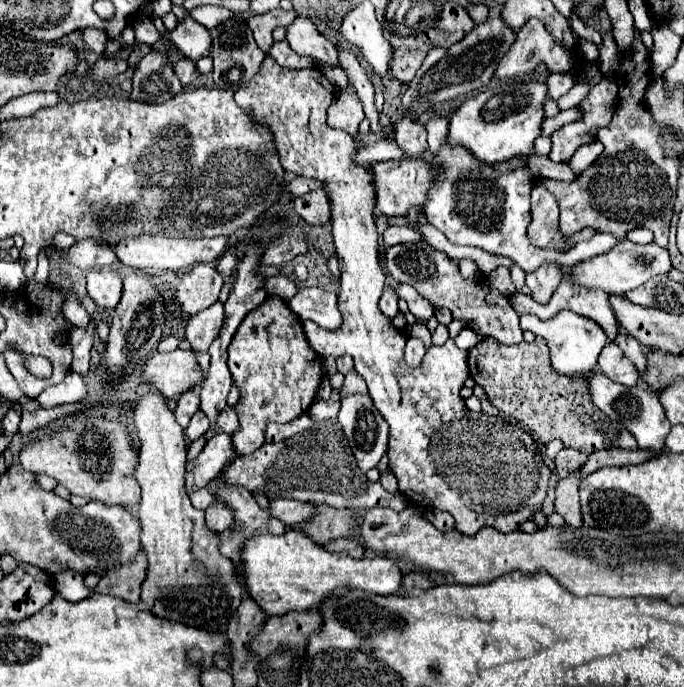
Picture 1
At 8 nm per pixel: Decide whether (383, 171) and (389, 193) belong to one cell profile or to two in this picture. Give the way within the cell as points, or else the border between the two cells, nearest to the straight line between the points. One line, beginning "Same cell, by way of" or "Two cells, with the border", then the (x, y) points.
Same cell, by way of (386, 194)

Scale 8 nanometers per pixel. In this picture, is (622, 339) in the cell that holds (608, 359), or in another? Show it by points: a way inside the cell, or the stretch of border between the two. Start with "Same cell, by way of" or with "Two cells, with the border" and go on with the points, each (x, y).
Two cells, with the border (614, 342), (624, 352), (624, 355), (627, 356), (627, 358), (631, 360), (633, 364), (635, 364), (640, 375)

